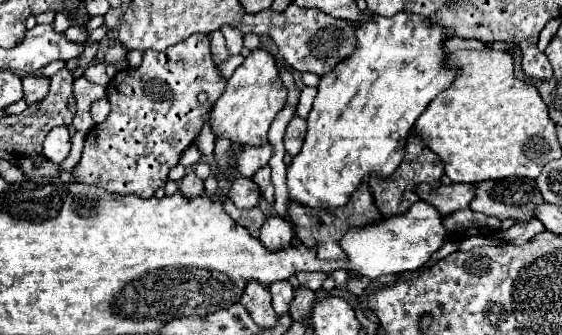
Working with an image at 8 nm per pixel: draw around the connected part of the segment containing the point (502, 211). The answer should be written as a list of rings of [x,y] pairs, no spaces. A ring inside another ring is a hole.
[[[509,177],[501,181],[477,183],[477,197],[471,201],[471,209],[497,217],[529,221],[535,217],[535,209],[545,203],[535,179]]]

